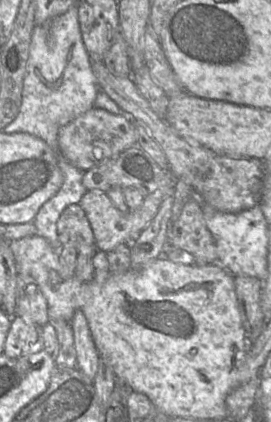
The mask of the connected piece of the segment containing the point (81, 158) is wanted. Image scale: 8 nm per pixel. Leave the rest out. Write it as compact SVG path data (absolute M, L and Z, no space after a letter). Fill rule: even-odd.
M94 107L62 126L58 131L57 141L58 155L77 169L86 171L135 146L136 132L133 123L126 117Z

